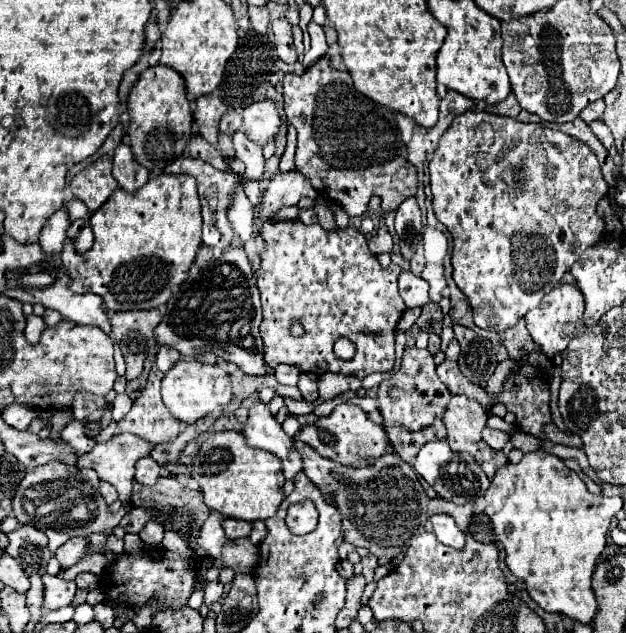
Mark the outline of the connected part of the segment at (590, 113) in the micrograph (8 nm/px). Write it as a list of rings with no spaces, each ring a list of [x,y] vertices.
[[[597,100],[597,102],[591,102],[579,116],[581,116],[587,124],[591,124],[591,122],[599,120],[603,112],[605,112],[605,102],[603,102],[603,100]]]

